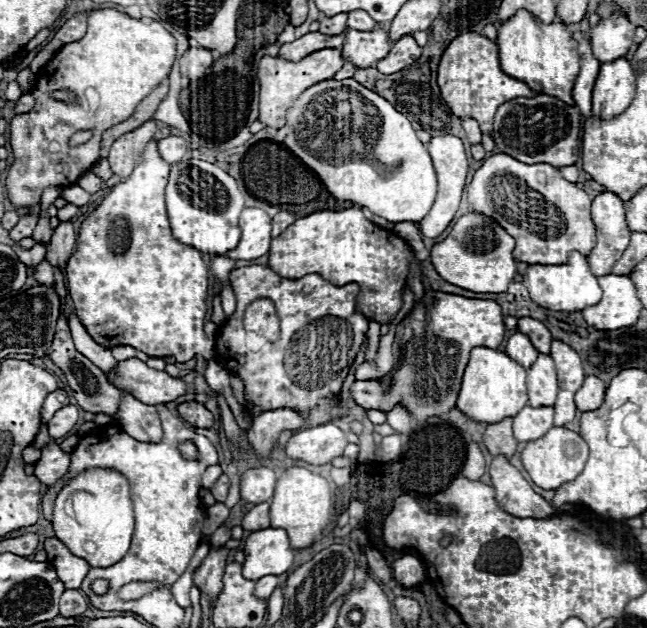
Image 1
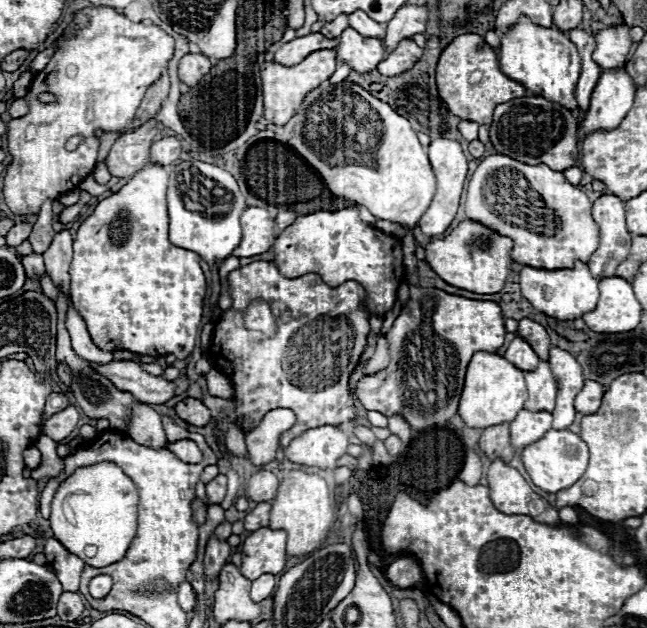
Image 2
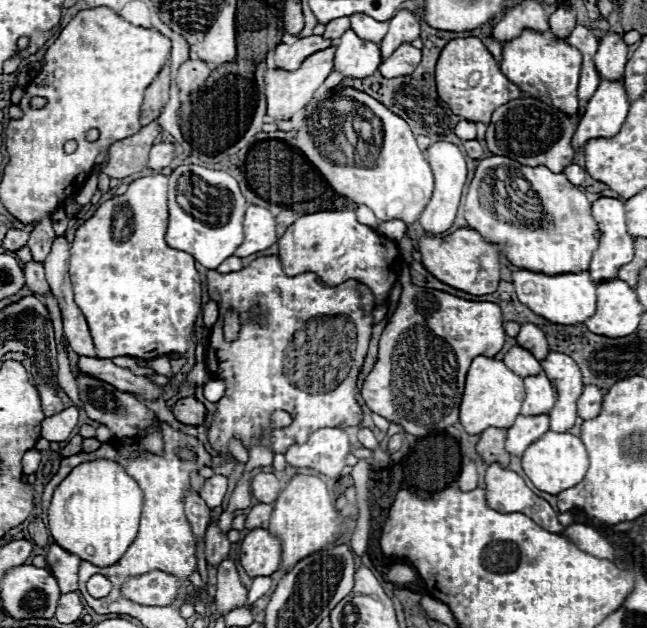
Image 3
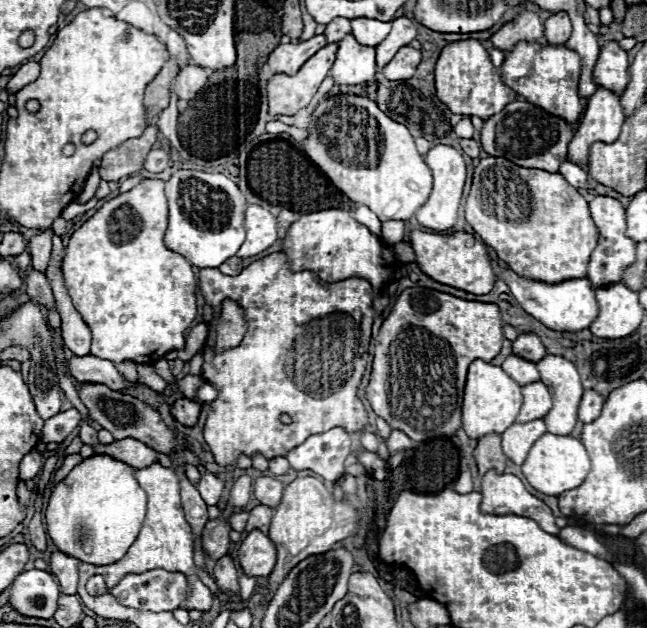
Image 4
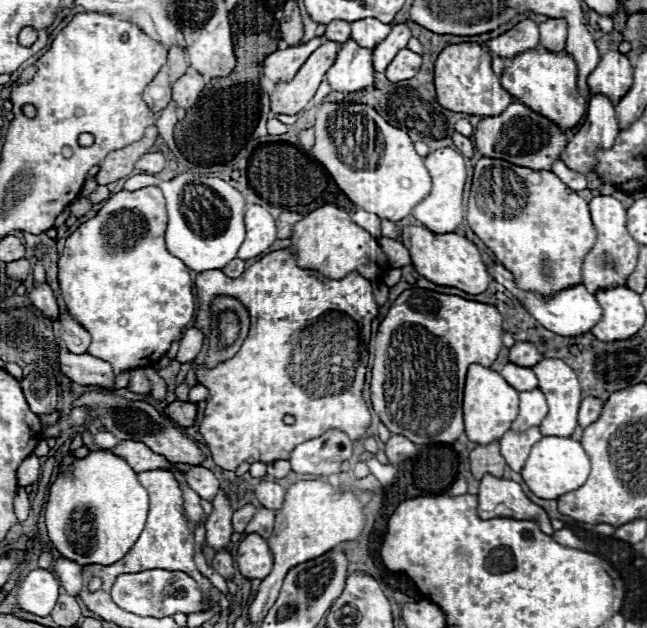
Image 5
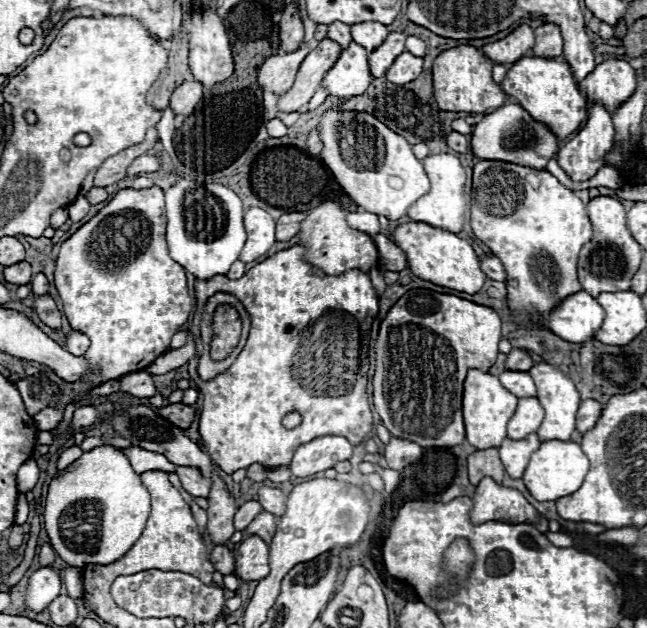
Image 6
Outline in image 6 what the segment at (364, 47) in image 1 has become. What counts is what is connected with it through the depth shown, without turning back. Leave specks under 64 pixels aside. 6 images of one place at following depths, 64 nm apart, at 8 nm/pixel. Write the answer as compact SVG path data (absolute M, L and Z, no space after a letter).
M350 42L350 46L340 52L338 62L326 72L322 84L330 96L352 98L364 94L372 80L374 78L368 68L368 50L356 42Z

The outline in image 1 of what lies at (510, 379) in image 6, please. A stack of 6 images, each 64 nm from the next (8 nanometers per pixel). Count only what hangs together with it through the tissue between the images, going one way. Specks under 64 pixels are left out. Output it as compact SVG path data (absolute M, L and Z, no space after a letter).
M516 332L514 336L510 336L508 344L506 344L506 354L516 360L518 364L522 364L524 368L530 368L532 362L536 362L538 358L538 350L534 348L534 344L530 342L530 338L526 338L526 334Z

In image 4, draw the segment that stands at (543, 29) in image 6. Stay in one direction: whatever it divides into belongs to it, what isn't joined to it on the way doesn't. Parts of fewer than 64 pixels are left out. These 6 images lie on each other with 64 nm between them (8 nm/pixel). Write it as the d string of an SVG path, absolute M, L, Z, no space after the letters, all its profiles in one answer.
M556 12L544 22L544 28L546 28L544 36L546 36L548 44L562 46L570 38L570 32L572 32L570 16L566 12Z

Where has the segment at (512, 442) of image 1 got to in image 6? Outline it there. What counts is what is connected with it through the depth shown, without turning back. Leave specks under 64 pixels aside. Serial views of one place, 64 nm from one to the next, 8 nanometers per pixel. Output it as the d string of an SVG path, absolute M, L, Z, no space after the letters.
M498 448L476 450L474 454L470 454L468 456L468 476L472 484L478 484L484 476L492 476L500 484L504 476L504 466L502 466L502 460L498 458Z

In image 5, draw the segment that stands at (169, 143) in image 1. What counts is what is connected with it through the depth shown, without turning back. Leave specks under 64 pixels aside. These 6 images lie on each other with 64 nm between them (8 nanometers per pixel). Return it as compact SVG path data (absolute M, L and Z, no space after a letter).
M148 152L148 154L144 154L144 156L138 160L138 164L136 164L138 170L150 172L150 174L162 172L164 166L166 166L166 156L164 156L162 152Z

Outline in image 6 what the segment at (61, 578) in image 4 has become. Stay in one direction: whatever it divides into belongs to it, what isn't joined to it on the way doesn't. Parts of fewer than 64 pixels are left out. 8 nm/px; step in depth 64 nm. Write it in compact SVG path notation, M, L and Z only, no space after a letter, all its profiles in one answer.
M64 566L60 574L62 574L62 580L64 580L66 594L70 598L82 598L82 568Z

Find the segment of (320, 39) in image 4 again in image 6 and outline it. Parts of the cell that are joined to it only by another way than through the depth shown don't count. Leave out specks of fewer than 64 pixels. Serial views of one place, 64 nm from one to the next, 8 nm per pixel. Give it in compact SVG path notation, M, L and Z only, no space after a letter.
M312 42L300 46L294 52L278 52L274 56L266 58L258 70L260 86L268 88L274 94L286 92L294 84L298 66L304 62L304 58L306 58L306 54L310 54L310 50L314 50Z

